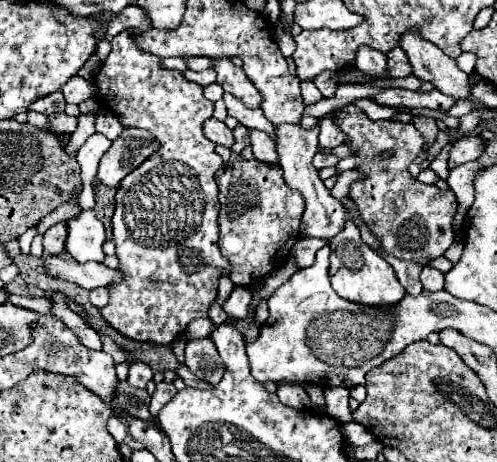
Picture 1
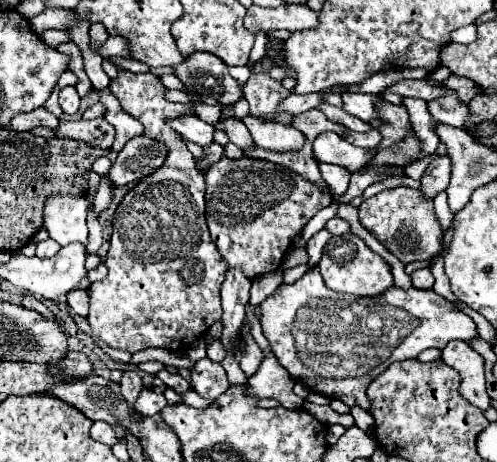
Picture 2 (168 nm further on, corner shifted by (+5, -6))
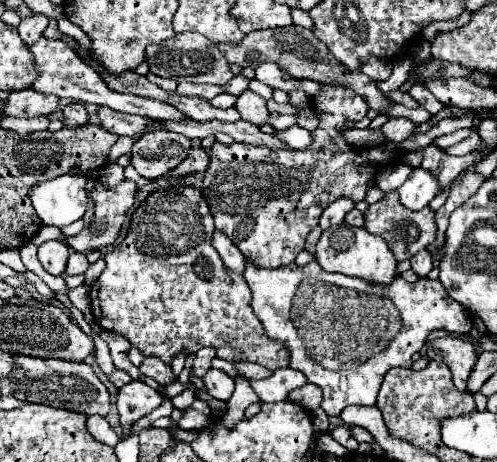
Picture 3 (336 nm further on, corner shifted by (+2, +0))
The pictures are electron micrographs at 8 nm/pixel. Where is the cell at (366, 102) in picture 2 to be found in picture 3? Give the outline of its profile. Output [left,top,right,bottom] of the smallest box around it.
[203,86,481,268]

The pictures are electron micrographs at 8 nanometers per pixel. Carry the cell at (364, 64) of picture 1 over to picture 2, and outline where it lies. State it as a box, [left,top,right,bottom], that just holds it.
[386,80,442,102]

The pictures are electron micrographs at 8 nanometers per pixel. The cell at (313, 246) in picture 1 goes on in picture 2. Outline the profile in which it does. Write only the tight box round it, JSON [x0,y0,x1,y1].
[306,230,330,268]

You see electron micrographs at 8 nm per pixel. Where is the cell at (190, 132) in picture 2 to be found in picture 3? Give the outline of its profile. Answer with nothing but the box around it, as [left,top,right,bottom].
[31,38,185,120]

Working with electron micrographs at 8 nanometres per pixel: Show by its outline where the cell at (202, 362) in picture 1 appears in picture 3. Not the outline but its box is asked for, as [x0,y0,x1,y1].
[205,368,235,402]

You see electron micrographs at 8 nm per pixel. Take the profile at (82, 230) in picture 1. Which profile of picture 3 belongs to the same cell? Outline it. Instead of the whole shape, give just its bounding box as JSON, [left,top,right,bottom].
[29,170,101,228]

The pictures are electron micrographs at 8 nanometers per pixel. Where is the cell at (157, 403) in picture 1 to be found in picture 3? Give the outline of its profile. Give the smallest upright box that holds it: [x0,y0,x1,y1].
[115,380,161,426]

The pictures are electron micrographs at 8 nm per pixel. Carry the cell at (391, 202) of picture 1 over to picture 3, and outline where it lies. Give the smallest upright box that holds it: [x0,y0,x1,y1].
[365,192,437,260]

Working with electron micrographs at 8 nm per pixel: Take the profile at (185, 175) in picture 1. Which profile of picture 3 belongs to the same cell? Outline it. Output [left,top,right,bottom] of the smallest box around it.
[91,186,289,370]

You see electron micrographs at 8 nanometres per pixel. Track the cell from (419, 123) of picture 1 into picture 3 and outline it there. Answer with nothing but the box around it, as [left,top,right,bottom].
[219,24,393,114]

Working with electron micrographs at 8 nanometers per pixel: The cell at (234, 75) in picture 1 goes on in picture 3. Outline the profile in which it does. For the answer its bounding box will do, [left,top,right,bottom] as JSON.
[145,32,233,86]

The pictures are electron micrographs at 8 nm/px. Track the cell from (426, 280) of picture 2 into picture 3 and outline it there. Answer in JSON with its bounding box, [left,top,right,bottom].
[411,250,433,276]

